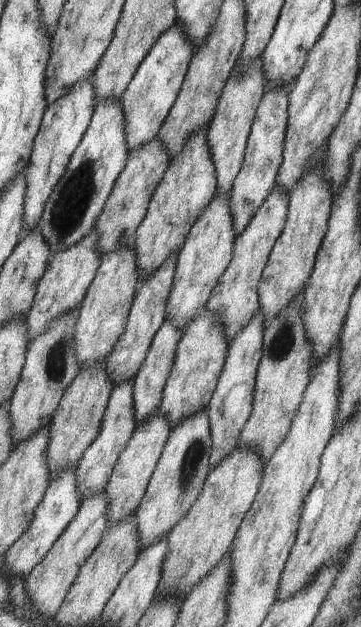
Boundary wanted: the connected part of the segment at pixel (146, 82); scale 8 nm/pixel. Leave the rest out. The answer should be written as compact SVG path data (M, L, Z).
M176 23L159 38L150 54L139 66L134 81L130 83L120 101L125 114L126 142L130 153L131 150L138 150L158 137L182 90L184 79L190 69L193 55L195 55L193 46L194 44L186 36L182 26Z

